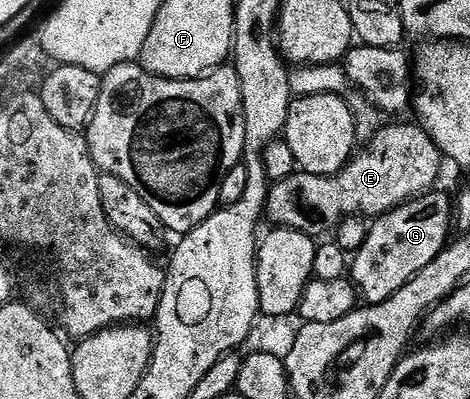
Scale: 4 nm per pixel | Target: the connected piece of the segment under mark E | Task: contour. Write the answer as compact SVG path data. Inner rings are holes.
M382 125L368 139L369 147L354 153L334 177L294 172L291 177L272 183L269 188L268 221L273 221L272 225L277 228L318 236L335 229L344 220L345 214L380 216L418 198L420 194L430 193L441 174L443 155L420 125L412 125Z

